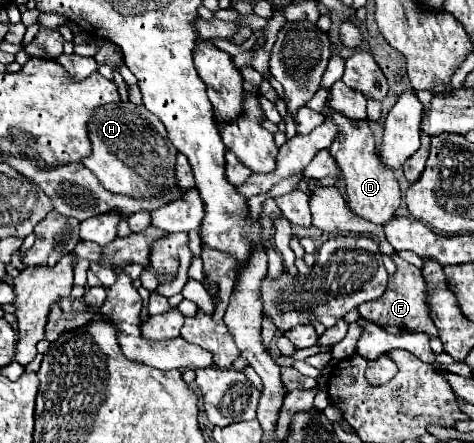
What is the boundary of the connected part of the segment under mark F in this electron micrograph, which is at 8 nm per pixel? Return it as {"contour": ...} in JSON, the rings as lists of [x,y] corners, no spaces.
{"contour":[[[392,254],[392,260],[396,264],[396,272],[388,280],[386,292],[378,300],[370,300],[358,308],[364,320],[370,320],[372,324],[378,324],[380,328],[386,328],[388,332],[426,332],[426,334],[436,334],[436,326],[432,318],[428,318],[428,306],[424,298],[424,278],[422,272],[404,262],[398,254]]]}

